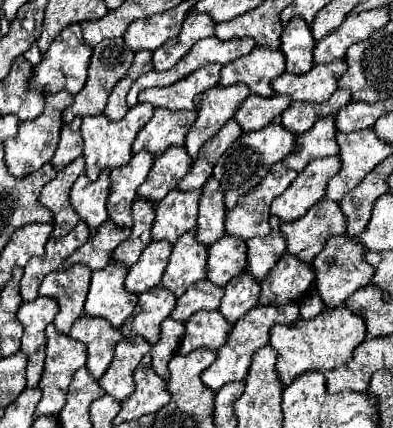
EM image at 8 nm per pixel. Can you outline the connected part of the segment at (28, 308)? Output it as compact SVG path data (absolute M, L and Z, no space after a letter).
M37 297L31 303L23 303L17 311L17 319L23 325L23 337L21 337L21 349L23 355L27 355L27 387L37 387L41 373L43 373L43 361L45 361L45 327L53 323L57 315L57 303L51 297Z

